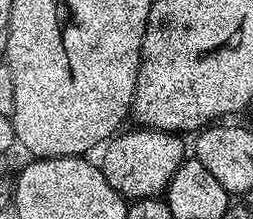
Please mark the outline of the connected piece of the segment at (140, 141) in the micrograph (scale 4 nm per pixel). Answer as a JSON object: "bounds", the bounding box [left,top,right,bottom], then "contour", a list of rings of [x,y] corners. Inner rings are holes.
{"bounds":[98,129,186,199],"contour":[[[125,129],[117,133],[103,147],[104,159],[99,159],[98,165],[103,170],[110,188],[123,194],[125,199],[155,198],[167,191],[170,180],[184,163],[186,151],[184,142],[180,139],[183,137],[166,130],[135,129]]]}

